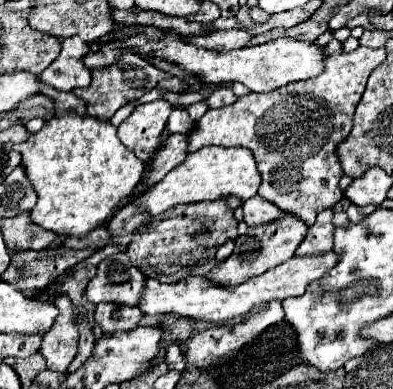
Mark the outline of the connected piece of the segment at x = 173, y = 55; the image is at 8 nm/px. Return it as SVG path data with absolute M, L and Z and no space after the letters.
M117 30L117 32L111 32L109 42L95 40L93 44L89 44L89 52L83 58L83 62L89 70L107 68L109 64L117 64L119 56L123 56L125 50L133 52L133 54L141 54L141 56L153 56L153 58L165 60L169 64L181 66L187 74L197 76L205 84L241 82L251 92L271 92L271 90L277 90L277 88L289 84L289 82L309 80L311 76L315 78L323 72L323 58L325 58L323 48L315 46L313 42L301 42L301 40L293 40L287 36L277 38L273 42L267 42L267 44L261 44L261 46L245 46L245 48L229 50L229 52L211 52L211 50L197 48L197 46L185 42L183 36L179 36L177 32L169 32L161 38L149 40L143 34Z

